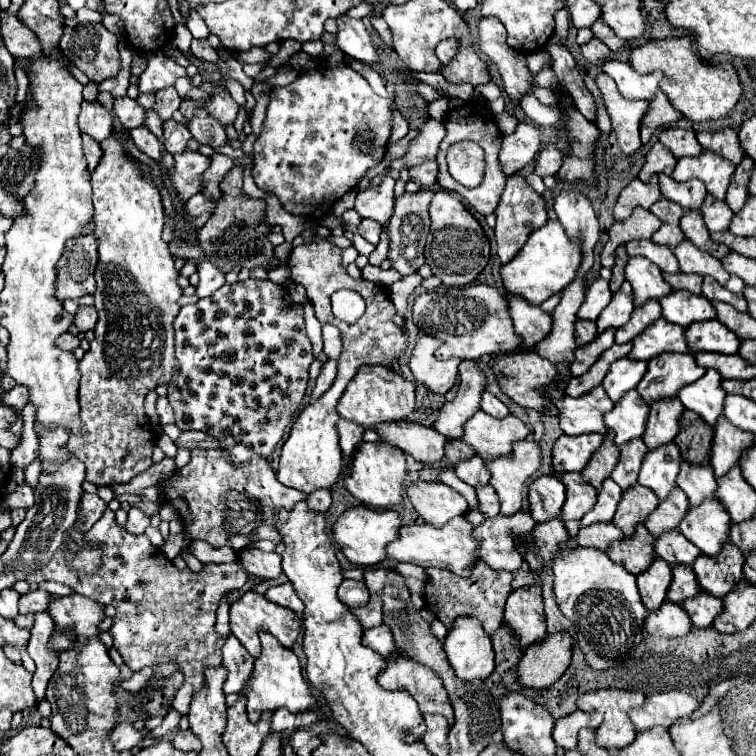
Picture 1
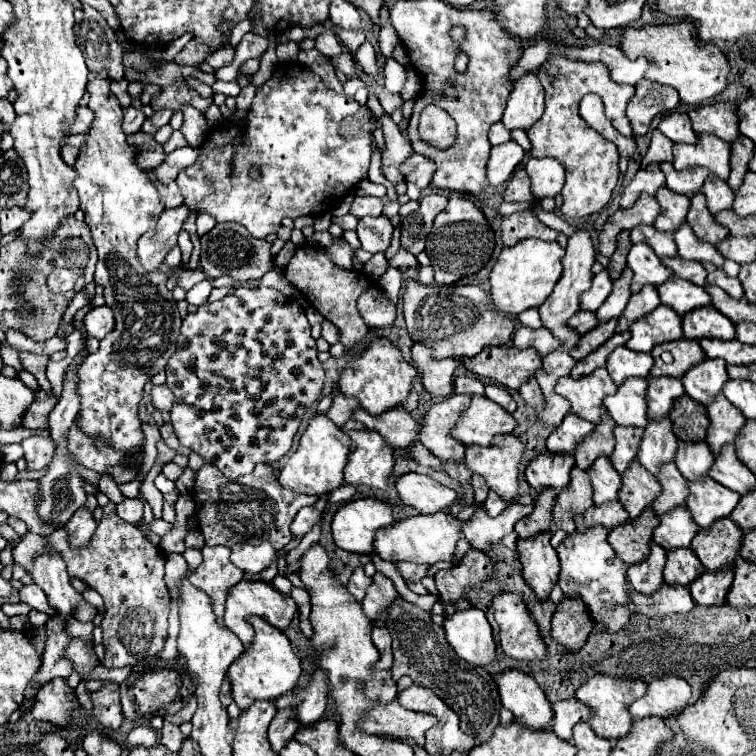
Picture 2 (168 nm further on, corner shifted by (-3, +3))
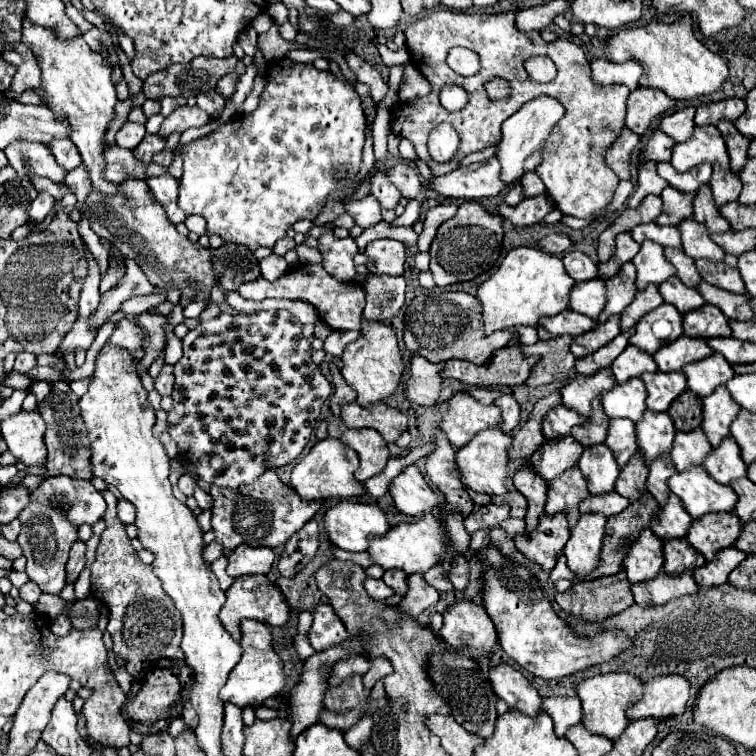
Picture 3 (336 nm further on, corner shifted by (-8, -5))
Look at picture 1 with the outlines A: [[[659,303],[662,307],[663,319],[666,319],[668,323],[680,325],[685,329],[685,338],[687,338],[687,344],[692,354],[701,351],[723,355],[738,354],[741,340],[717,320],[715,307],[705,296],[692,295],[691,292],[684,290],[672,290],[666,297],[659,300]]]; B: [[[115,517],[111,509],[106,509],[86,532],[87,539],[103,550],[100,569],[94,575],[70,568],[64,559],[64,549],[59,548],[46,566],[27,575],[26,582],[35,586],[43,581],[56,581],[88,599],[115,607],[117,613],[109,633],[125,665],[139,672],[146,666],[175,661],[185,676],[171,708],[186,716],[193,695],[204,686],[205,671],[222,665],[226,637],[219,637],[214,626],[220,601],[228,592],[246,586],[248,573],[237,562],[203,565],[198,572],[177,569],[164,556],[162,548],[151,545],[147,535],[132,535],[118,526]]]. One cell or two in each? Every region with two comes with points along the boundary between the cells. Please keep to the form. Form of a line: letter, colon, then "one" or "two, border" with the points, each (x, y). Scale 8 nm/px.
A: two, border (716, 319), (710, 318), (708, 320), (695, 321), (684, 328)
B: one

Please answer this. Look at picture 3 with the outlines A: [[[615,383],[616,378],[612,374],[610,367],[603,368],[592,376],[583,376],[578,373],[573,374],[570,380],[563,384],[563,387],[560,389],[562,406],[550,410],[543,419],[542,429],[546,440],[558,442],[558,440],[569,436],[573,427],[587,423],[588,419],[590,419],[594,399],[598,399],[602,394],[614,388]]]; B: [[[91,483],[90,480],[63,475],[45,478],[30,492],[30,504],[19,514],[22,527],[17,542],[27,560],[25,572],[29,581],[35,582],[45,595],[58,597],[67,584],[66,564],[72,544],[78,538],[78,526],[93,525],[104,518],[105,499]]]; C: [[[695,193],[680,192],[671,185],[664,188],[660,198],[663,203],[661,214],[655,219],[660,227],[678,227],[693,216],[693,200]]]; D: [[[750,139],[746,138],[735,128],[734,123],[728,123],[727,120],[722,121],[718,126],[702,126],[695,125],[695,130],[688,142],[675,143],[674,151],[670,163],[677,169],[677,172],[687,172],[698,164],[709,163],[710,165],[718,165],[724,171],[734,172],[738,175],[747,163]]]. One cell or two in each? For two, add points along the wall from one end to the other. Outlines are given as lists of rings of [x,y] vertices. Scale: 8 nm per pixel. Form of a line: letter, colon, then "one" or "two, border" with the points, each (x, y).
A: two, border (562, 405), (569, 407), (587, 419)
B: two, border (30, 503), (46, 502), (53, 504), (64, 513), (68, 521), (77, 527)
C: one
D: two, border (715, 127), (718, 129), (725, 144), (729, 158), (729, 169)

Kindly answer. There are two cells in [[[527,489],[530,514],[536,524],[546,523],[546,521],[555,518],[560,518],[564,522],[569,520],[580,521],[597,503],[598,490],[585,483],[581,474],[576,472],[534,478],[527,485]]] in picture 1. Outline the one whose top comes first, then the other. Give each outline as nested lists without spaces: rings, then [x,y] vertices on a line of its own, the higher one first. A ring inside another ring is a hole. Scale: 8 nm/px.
[[[576,472],[562,473],[559,478],[566,489],[566,500],[562,507],[560,519],[564,522],[580,521],[597,503],[598,490],[585,483],[581,474]]]
[[[559,475],[534,478],[527,489],[530,514],[536,524],[560,518],[566,489]]]

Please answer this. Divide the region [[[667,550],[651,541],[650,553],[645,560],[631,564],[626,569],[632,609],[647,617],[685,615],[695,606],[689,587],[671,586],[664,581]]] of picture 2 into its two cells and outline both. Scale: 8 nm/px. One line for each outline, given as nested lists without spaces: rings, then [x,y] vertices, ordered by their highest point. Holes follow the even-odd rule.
[[[651,541],[650,553],[645,560],[631,564],[626,569],[627,582],[637,592],[652,594],[659,591],[664,581],[667,550]]]
[[[666,581],[657,593],[647,595],[629,587],[629,595],[633,611],[647,617],[685,615],[695,606],[689,587],[671,586]]]

